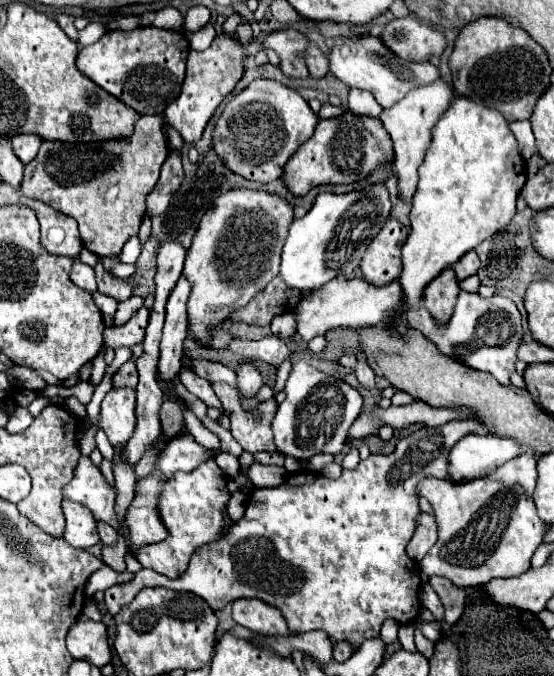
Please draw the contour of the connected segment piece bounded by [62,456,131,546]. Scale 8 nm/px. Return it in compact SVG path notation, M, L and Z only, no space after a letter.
M81 456L79 464L73 472L71 482L62 488L62 495L77 500L78 503L87 506L97 522L107 522L117 532L125 536L127 546L129 540L129 528L125 518L119 520L115 514L115 498L117 490L115 486L108 484L98 467L96 467L89 456Z

